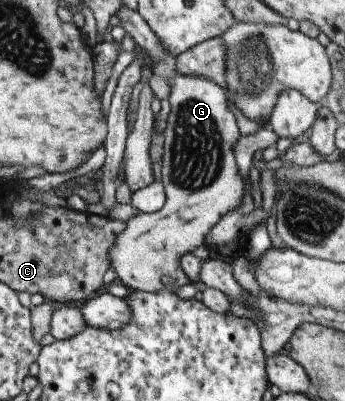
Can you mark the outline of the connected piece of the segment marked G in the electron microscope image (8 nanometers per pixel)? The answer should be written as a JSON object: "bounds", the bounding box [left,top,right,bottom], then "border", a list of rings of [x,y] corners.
{"bounds":[108,74,244,293],"border":[[[178,74],[168,81],[172,88],[168,98],[172,111],[168,116],[168,126],[163,132],[164,207],[156,213],[134,214],[125,222],[124,231],[120,232],[108,252],[109,266],[122,281],[122,285],[130,291],[154,293],[163,290],[166,284],[162,282],[162,276],[174,281],[168,285],[170,290],[176,291],[182,286],[189,285],[191,281],[182,271],[179,261],[187,253],[192,253],[198,246],[204,244],[208,232],[224,214],[238,209],[244,196],[244,182],[239,176],[239,168],[233,154],[233,146],[241,135],[235,115],[229,110],[226,89],[205,77]]]}

